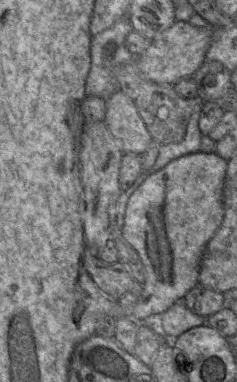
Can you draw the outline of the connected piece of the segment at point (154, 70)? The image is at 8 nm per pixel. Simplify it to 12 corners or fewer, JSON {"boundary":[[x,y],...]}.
{"boundary":[[176,20],[136,57],[148,80],[173,85],[206,61],[212,30]]}

